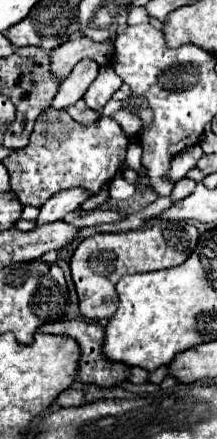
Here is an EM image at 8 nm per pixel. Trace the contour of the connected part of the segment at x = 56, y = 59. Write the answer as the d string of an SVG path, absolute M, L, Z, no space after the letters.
M77 37L51 51L51 65L55 77L65 79L79 61L90 58L99 65L107 65L111 61L111 55L113 55L111 41L97 43L89 37Z

